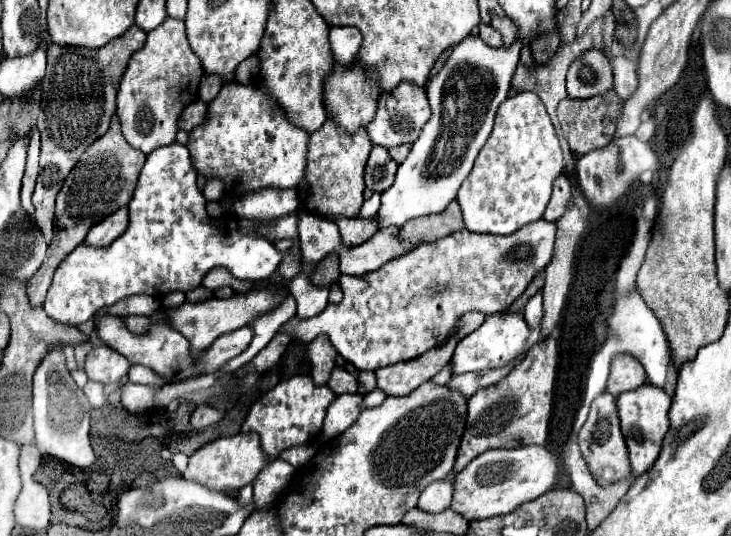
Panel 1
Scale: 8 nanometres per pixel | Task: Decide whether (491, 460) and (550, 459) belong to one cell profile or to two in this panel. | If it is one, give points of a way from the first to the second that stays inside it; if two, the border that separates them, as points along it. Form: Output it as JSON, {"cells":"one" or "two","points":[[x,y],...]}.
{"cells":"one","points":[[492,458]]}

